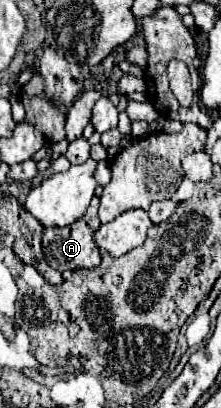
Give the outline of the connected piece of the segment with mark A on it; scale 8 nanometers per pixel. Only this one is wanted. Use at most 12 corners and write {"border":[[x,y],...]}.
{"border":[[94,197],[84,217],[44,229],[42,251],[50,267],[100,265],[94,233],[100,227]]}

